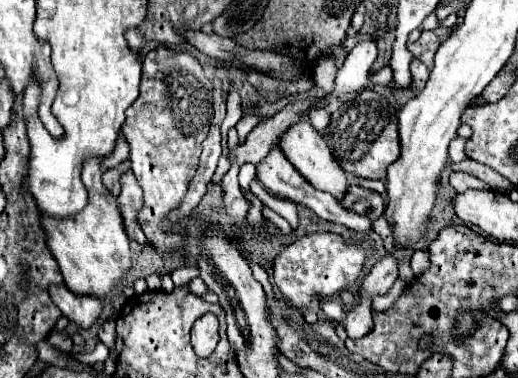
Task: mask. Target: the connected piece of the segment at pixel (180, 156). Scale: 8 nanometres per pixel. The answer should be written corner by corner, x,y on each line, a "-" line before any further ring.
157,46
147,52
141,72
141,94
129,106
121,134
129,144
131,168
143,188
143,208
137,216
147,240
159,250
169,252
177,248
185,236
181,234
183,222
169,232
161,230
163,218
169,210
177,208
187,192
191,178
197,172
201,142
205,140
213,120
213,94
211,80
203,74
201,64
193,54

